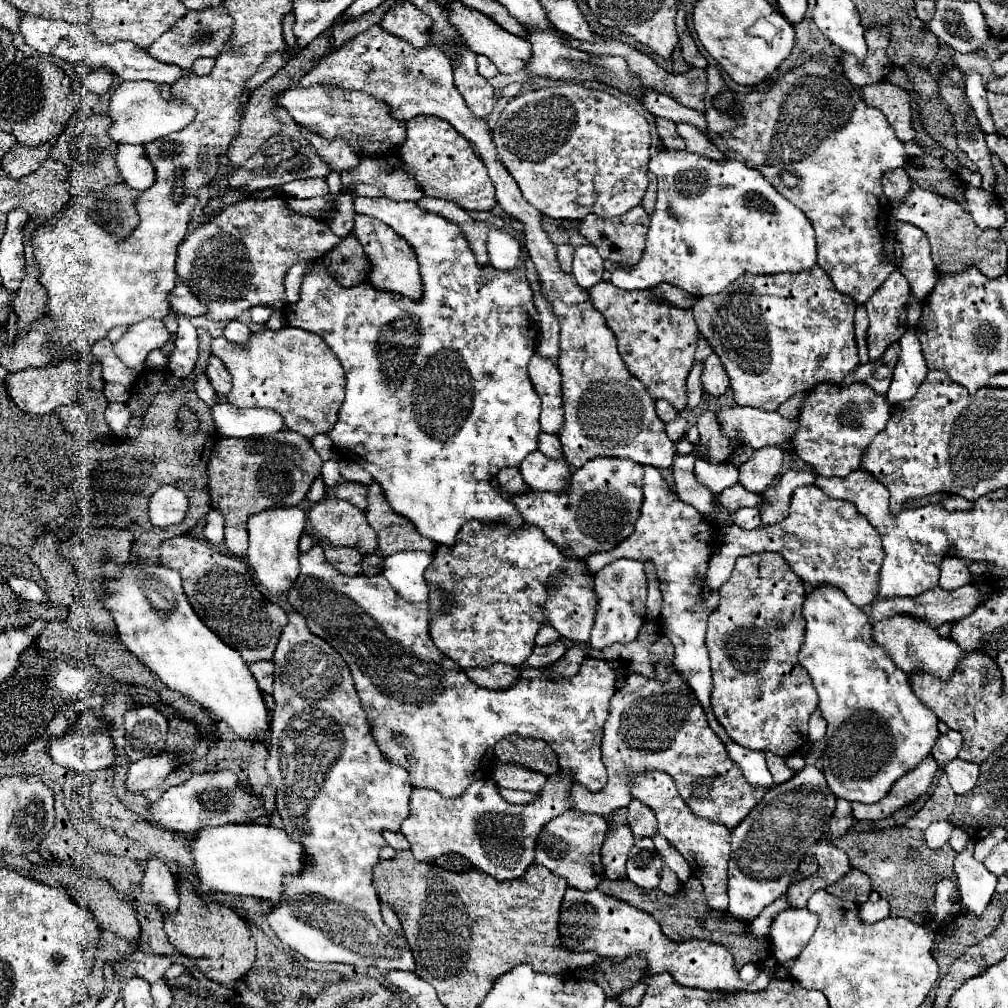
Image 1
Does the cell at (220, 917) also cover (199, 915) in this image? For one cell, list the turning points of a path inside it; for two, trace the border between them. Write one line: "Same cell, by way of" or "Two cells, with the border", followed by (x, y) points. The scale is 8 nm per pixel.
Same cell, by way of (207, 920)

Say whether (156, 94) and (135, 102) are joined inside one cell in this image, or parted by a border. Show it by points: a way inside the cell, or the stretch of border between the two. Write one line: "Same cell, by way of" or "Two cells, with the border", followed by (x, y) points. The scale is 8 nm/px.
Same cell, by way of (144, 94)

